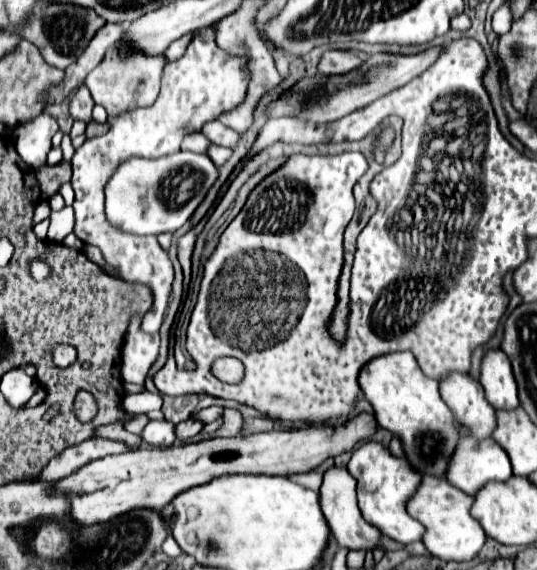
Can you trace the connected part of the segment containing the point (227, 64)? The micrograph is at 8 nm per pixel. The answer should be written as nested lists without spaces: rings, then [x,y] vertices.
[[[213,27],[201,29],[199,35],[193,35],[193,41],[189,43],[183,57],[177,61],[167,63],[163,71],[163,83],[161,93],[157,101],[151,107],[145,109],[131,109],[125,113],[119,113],[117,117],[109,117],[109,131],[101,137],[87,139],[77,151],[71,161],[73,175],[71,185],[75,189],[75,235],[87,243],[101,249],[105,263],[115,271],[121,279],[143,283],[153,289],[153,307],[143,317],[141,331],[145,333],[157,333],[165,311],[167,301],[171,295],[171,283],[173,283],[173,265],[167,257],[167,253],[157,243],[155,235],[145,237],[133,237],[127,233],[121,233],[113,229],[103,211],[103,185],[111,177],[117,168],[117,163],[129,159],[129,157],[149,157],[157,159],[169,153],[177,153],[181,145],[181,137],[189,131],[199,131],[207,121],[217,119],[219,113],[233,109],[239,105],[245,97],[247,89],[247,57],[235,57],[225,51],[221,51],[213,41]]]

